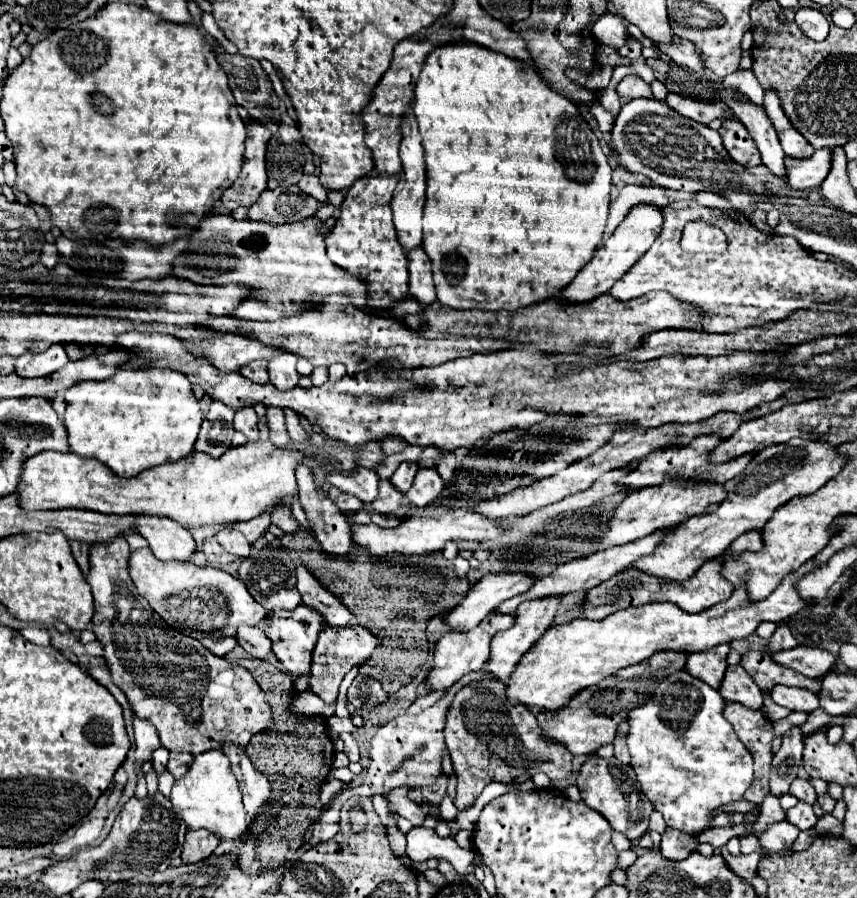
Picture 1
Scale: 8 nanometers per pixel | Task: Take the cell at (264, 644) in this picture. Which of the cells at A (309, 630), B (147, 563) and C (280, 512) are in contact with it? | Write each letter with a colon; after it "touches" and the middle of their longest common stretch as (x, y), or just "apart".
A: touches (269, 639)
B: touches (247, 625)
C: apart

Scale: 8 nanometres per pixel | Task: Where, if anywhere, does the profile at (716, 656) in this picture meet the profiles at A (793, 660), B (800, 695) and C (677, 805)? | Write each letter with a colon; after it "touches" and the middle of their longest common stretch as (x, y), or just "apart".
A: apart
B: apart
C: touches (701, 679)

